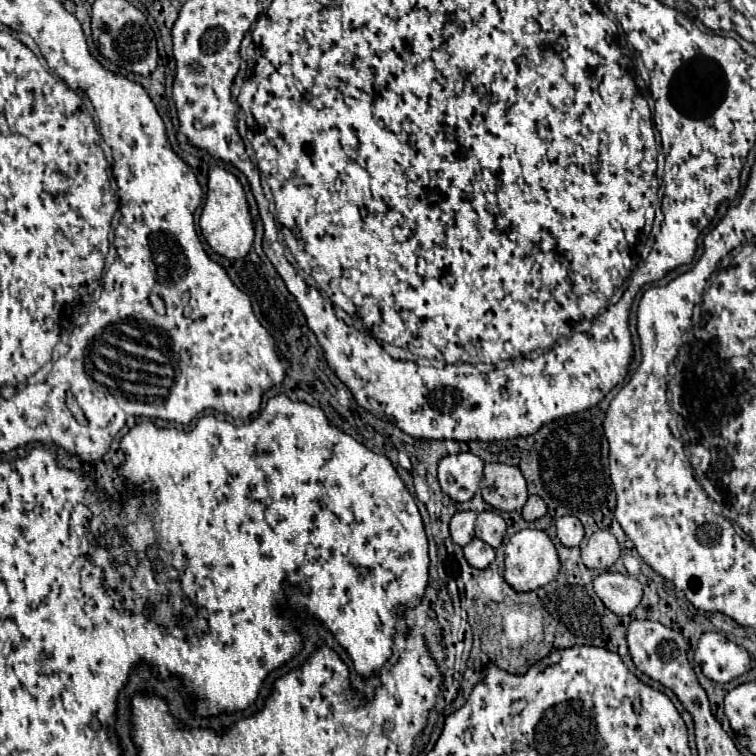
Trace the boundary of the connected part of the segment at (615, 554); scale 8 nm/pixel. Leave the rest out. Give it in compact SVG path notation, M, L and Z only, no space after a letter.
M597 531L589 537L585 547L581 547L583 563L589 569L609 569L619 559L619 543L609 531Z

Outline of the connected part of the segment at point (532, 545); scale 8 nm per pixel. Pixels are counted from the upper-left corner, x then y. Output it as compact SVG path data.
M523 529L517 531L507 547L505 547L505 581L515 591L533 591L537 587L543 587L559 573L559 557L553 541L545 531L539 529Z

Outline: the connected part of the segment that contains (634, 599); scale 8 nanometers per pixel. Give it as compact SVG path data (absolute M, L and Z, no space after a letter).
M609 571L593 579L593 589L605 607L617 615L629 615L643 595L643 587L635 577Z

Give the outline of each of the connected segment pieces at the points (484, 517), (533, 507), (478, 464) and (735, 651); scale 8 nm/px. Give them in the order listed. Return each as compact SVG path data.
M493 511L479 513L477 525L475 525L475 537L483 539L491 547L499 547L505 537L505 521Z
M529 495L525 507L521 509L521 515L525 521L535 521L547 513L547 505L539 495Z
M455 453L439 461L441 489L453 501L469 501L481 485L483 461L473 453Z
M721 633L701 635L695 649L695 661L701 665L703 675L717 683L727 683L749 671L747 651Z

